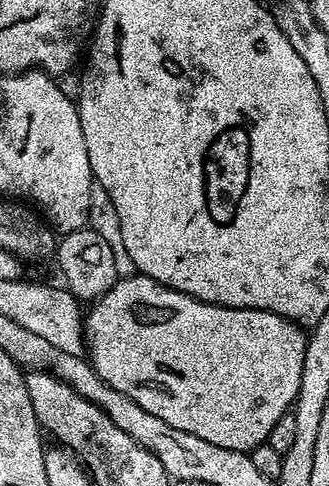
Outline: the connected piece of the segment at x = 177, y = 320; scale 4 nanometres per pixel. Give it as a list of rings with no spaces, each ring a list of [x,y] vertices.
[[[136,273],[129,278],[118,278],[116,284],[106,294],[92,303],[84,315],[84,335],[87,354],[95,372],[104,382],[111,384],[111,388],[115,388],[115,392],[123,392],[123,396],[135,400],[135,404],[139,404],[139,408],[151,412],[151,416],[159,416],[159,420],[171,424],[171,428],[179,428],[179,432],[191,432],[191,436],[199,436],[209,443],[215,444],[218,448],[248,452],[257,446],[266,445],[271,436],[271,428],[275,428],[275,424],[279,424],[283,415],[292,411],[293,403],[297,401],[299,380],[303,380],[303,356],[305,355],[307,334],[298,323],[270,310],[231,308],[230,306],[216,306],[200,302],[183,292],[172,290],[151,280],[146,274]]]

